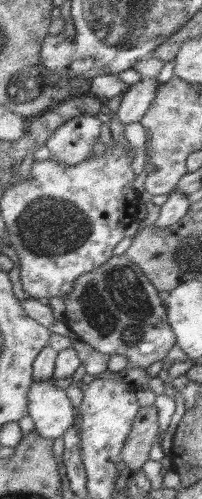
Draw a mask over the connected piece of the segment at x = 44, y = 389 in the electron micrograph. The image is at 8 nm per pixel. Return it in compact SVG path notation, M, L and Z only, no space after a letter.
M32 381L28 389L28 415L35 423L35 431L45 439L60 439L74 426L76 409L66 391L50 381Z

